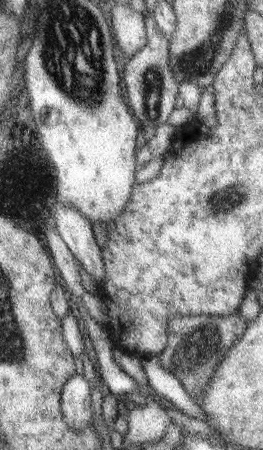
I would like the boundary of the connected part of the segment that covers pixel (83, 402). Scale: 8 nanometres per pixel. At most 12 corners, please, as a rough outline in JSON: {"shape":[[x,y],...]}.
{"shape":[[70,375],[60,407],[72,430],[92,422],[88,380]]}

